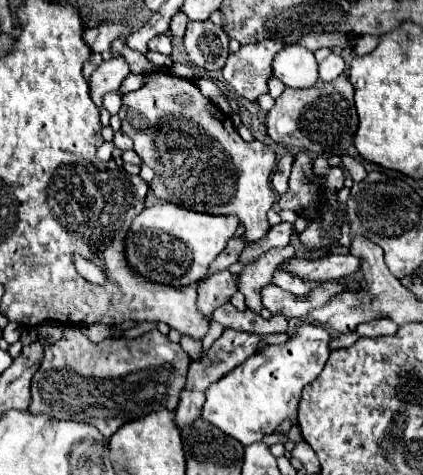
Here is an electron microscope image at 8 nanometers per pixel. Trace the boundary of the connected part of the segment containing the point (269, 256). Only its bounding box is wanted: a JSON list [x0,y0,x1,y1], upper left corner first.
[239,246,295,314]

